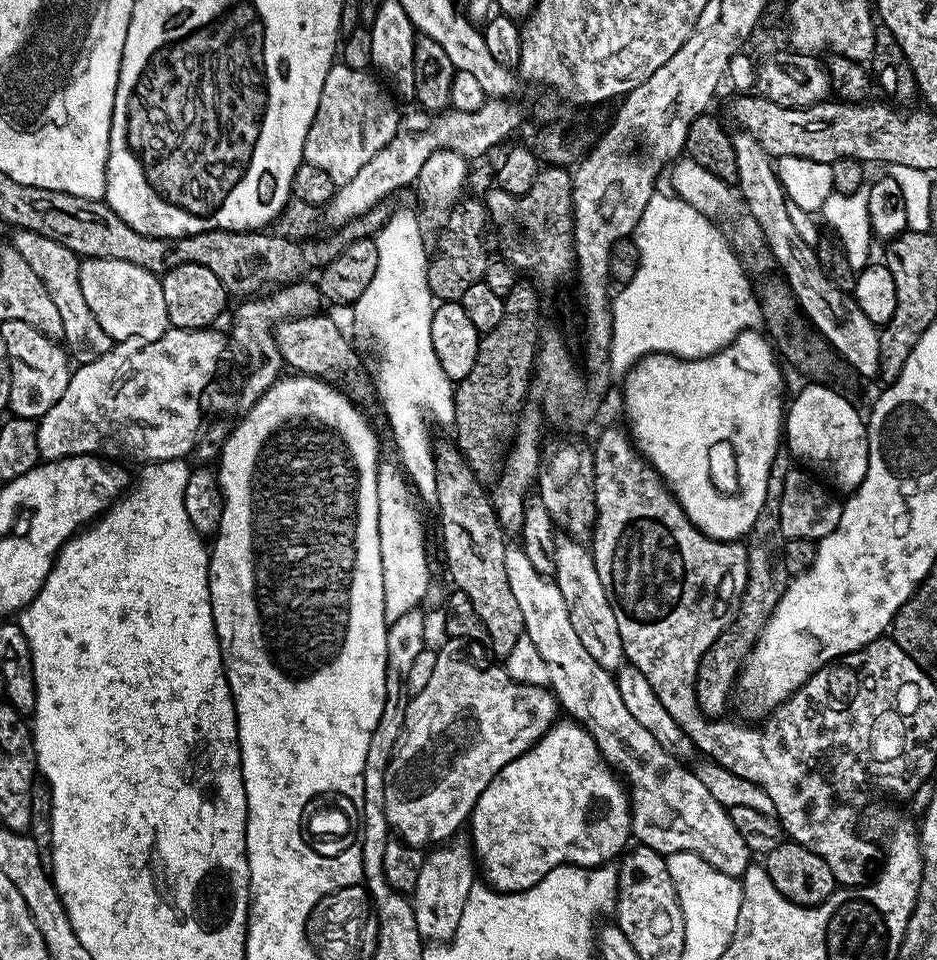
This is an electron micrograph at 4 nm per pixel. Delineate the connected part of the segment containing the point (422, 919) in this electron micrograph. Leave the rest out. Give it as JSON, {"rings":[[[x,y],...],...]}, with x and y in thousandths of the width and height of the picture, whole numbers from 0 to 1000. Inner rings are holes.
{"rings":[[[478,877],[462,882],[454,891],[450,906],[446,910],[446,923],[442,923],[438,930],[449,976],[461,981],[481,979],[485,969],[489,969],[489,956],[493,956],[493,944],[497,944],[497,935],[510,917],[510,900],[503,882],[498,878],[487,878]]]}

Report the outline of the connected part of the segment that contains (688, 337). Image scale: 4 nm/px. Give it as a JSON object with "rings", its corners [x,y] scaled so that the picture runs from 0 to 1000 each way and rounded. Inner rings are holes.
{"rings":[[[712,202],[713,204],[704,203],[696,203],[694,210],[689,210],[689,219],[685,219],[685,227],[681,227],[681,235],[677,243],[679,259],[683,266],[681,281],[677,285],[674,293],[665,297],[661,301],[662,305],[658,308],[656,305],[651,313],[651,320],[653,322],[653,351],[649,361],[649,382],[652,391],[654,393],[658,392],[658,394],[669,392],[670,388],[683,374],[694,369],[726,371],[729,375],[744,375],[750,371],[760,371],[766,365],[774,363],[779,356],[783,356],[790,346],[810,343],[813,338],[811,315],[805,300],[803,304],[803,296],[798,293],[800,291],[799,284],[787,269],[783,259],[777,254],[777,250],[768,243],[768,239],[749,223],[745,223],[745,219],[741,219],[741,215],[736,215],[731,208],[726,207],[725,204],[720,202]]]}

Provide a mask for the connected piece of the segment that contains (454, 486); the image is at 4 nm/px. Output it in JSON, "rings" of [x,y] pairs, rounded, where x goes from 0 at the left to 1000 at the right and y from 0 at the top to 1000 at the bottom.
{"rings":[[[478,460],[464,468],[465,483],[466,483],[466,521],[465,529],[470,531],[470,563],[474,566],[474,583],[478,586],[478,596],[482,599],[482,604],[486,611],[493,619],[497,619],[502,623],[502,627],[506,627],[506,635],[510,635],[510,644],[514,644],[514,652],[519,652],[519,660],[521,666],[519,668],[520,674],[525,674],[525,679],[530,685],[537,685],[544,681],[544,677],[549,677],[549,672],[553,670],[553,665],[560,661],[559,645],[557,644],[557,634],[553,632],[553,626],[549,623],[549,615],[544,615],[544,602],[540,602],[540,577],[538,576],[540,570],[540,555],[538,549],[534,547],[533,542],[529,540],[529,529],[524,524],[524,518],[520,513],[520,509],[515,506],[515,503],[509,498],[507,494],[502,490],[501,483],[496,480],[496,477],[491,472],[491,468],[483,461]]]}

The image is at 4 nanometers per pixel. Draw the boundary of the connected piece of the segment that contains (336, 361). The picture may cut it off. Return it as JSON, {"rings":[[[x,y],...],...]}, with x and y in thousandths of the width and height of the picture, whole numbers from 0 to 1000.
{"rings":[[[344,328],[309,330],[293,340],[295,358],[300,367],[302,378],[313,389],[362,398],[366,407],[370,408],[377,418],[385,419],[384,417],[397,415],[399,402],[394,391],[392,394],[384,384],[384,371],[380,368],[379,360],[367,351],[366,344],[352,330]]]}

